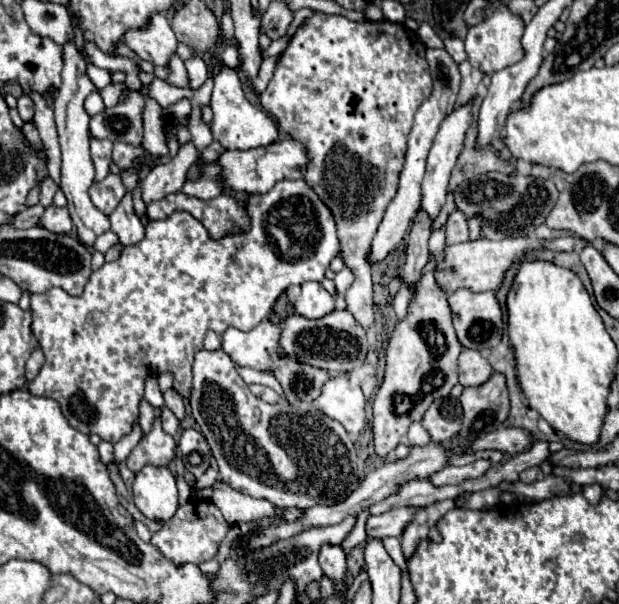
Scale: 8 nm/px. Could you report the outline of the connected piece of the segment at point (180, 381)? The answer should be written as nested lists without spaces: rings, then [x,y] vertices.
[[[282,180],[278,182],[270,192],[266,194],[252,194],[246,210],[250,214],[250,222],[252,228],[248,234],[238,234],[238,236],[224,236],[222,240],[212,240],[206,232],[206,228],[192,218],[188,212],[174,212],[172,216],[164,218],[164,220],[152,220],[146,226],[146,236],[144,240],[140,240],[134,246],[124,246],[120,258],[116,262],[104,264],[100,270],[92,272],[84,294],[74,298],[70,294],[66,294],[62,288],[50,288],[44,294],[30,294],[32,300],[32,334],[38,338],[38,344],[44,352],[44,364],[38,372],[38,376],[28,382],[28,392],[32,392],[32,396],[44,396],[44,398],[52,398],[60,404],[64,418],[68,420],[68,424],[72,424],[76,430],[84,432],[84,434],[98,434],[102,440],[106,442],[118,442],[122,436],[132,432],[132,424],[138,422],[138,406],[140,400],[144,396],[144,382],[148,376],[152,374],[162,374],[162,372],[170,372],[174,376],[174,390],[182,396],[182,398],[190,398],[190,388],[192,388],[192,362],[194,362],[194,354],[198,350],[202,350],[202,340],[206,330],[214,330],[218,334],[222,334],[226,328],[234,326],[238,330],[252,330],[256,324],[260,324],[262,320],[266,320],[272,312],[272,306],[276,302],[276,298],[292,284],[304,284],[308,280],[314,282],[322,282],[326,268],[330,266],[332,258],[336,258],[340,254],[340,240],[336,234],[336,220],[330,212],[330,208],[316,196],[316,192],[304,182],[304,180]]]

